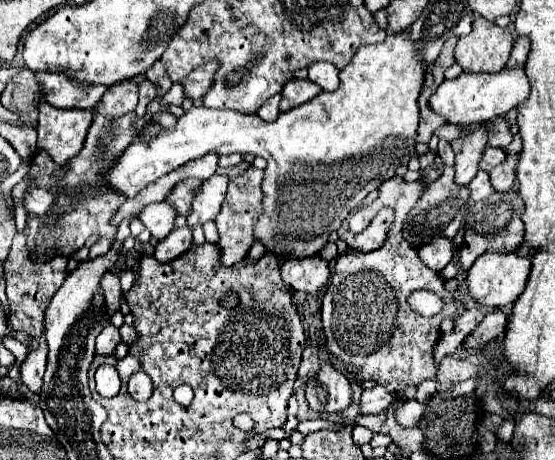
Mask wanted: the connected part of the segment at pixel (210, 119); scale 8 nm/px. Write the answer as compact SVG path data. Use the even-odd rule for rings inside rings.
M408 32L406 34L392 34L392 36L386 36L386 40L382 44L372 44L372 46L360 46L360 50L356 50L354 58L350 60L350 64L346 68L340 70L340 86L338 90L334 92L322 92L318 94L316 98L308 100L306 104L298 106L298 108L292 108L288 112L282 112L278 116L278 120L274 122L264 122L262 118L258 118L256 114L242 114L242 112L236 112L236 110L208 110L208 108L190 108L182 118L176 120L176 126L172 130L162 130L158 136L150 138L150 140L134 140L120 156L118 160L114 162L114 166L104 174L104 186L126 196L126 198L134 198L144 186L156 182L158 178L162 178L164 174L180 168L182 164L186 164L188 160L196 160L196 158L202 158L204 154L208 152L216 152L216 154L232 154L232 152L238 152L238 154L246 154L246 152L252 152L254 156L262 156L266 158L268 166L264 170L264 180L262 180L262 214L258 216L256 224L254 224L254 240L256 242L262 242L266 252L268 254L274 254L274 256L282 256L282 258L308 258L308 256L316 256L328 242L328 236L332 232L336 232L342 224L342 220L348 216L348 210L352 208L358 208L362 204L362 200L366 198L368 192L372 190L378 190L378 186L392 178L396 174L396 168L402 166L402 164L408 164L408 160L412 158L414 154L414 134L416 134L416 126L418 126L418 106L416 106L416 96L420 94L422 90L422 84L424 84L424 68L422 68L422 56L416 54L416 48L412 44L408 44ZM336 164L348 164L348 178L292 178L296 174L294 168L304 168L304 170L316 170L316 168L326 168L326 166L336 166Z

